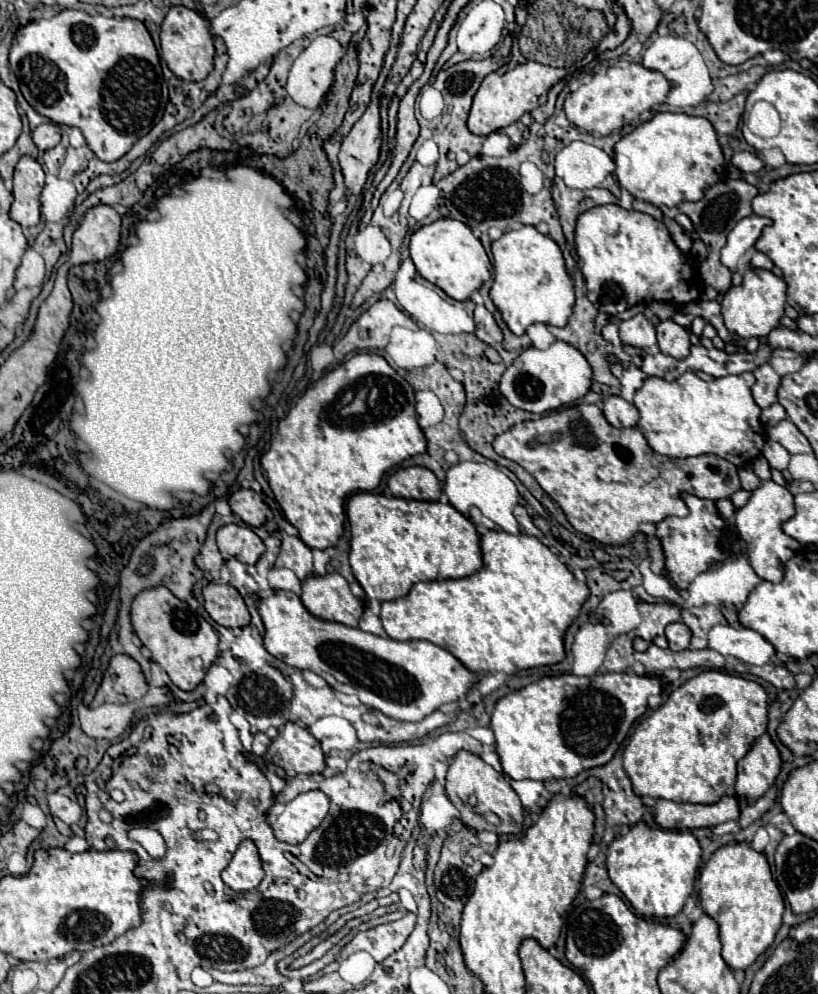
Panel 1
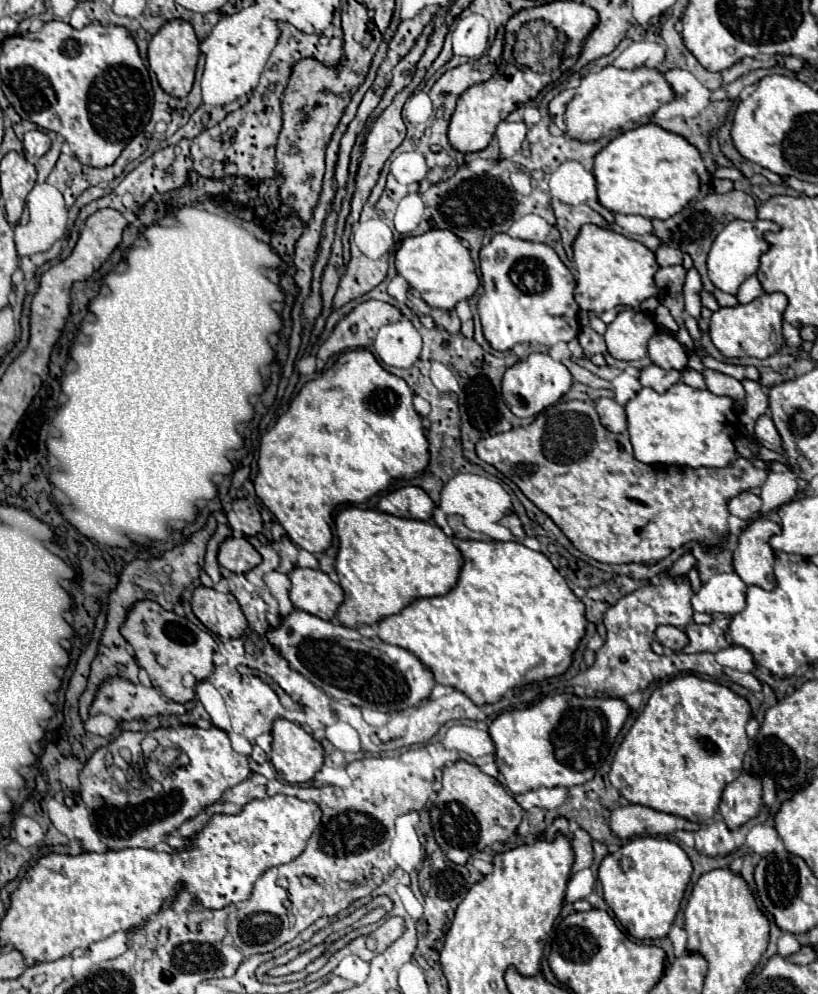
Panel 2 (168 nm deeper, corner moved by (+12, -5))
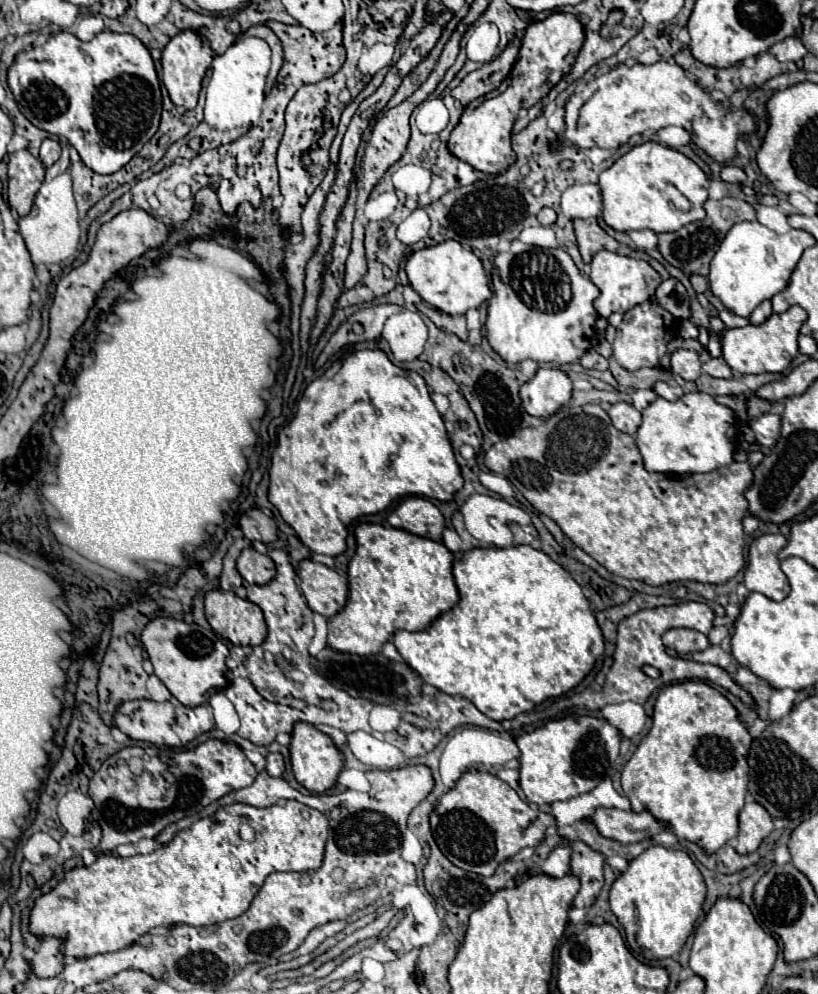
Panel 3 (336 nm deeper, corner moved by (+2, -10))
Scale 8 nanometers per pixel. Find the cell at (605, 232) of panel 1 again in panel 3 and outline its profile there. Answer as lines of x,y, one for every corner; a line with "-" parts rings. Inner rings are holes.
606,249
598,251
592,257
590,267
592,267
590,279
600,289
600,295
594,301
594,309
602,317
610,317
610,313
614,313
614,311
626,313
626,311
630,311
630,307
636,307
638,303
648,301
654,295
654,291
660,285
660,281
662,281
662,277
658,275
658,271
648,261
644,261
644,259
632,259
632,257
618,255
618,253
606,251

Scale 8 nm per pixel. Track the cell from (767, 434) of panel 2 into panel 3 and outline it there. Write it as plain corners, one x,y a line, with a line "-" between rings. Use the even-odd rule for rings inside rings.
762,415
752,423
752,431
756,435
756,441
764,447
774,447
780,435
780,415

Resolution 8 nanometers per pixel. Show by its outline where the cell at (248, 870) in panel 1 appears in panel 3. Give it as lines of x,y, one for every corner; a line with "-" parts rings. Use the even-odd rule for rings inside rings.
282,801
264,809
244,803
220,807
214,815
196,821
186,831
180,831
168,845
154,853
134,855
126,859
102,853
90,867
84,865
66,871
64,879
54,889
34,901
28,931
40,939
62,939
64,957
90,957
98,953
120,951
158,925
186,923
200,927
234,919
250,907
254,895
260,891
264,879
270,873
308,871
320,867
324,857
326,833
328,819
320,811
298,801
-
240,825
250,825
256,831
256,839
252,843
240,839

